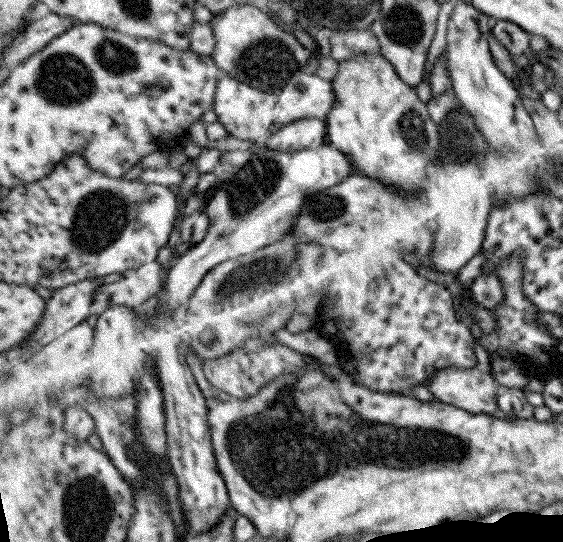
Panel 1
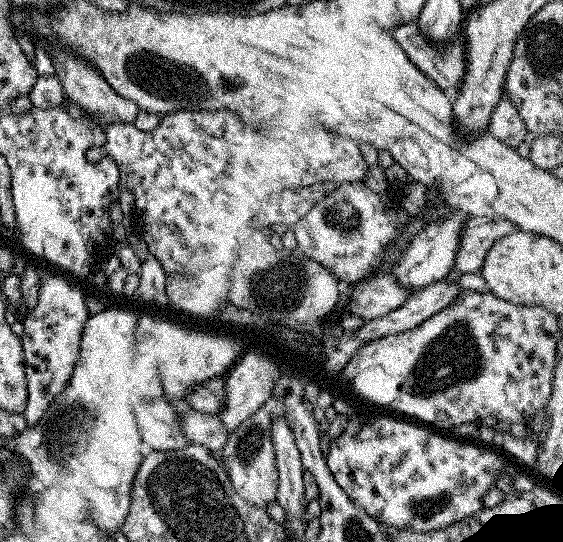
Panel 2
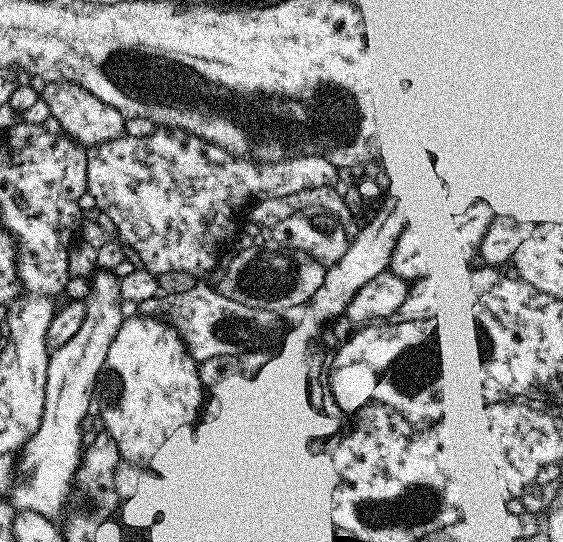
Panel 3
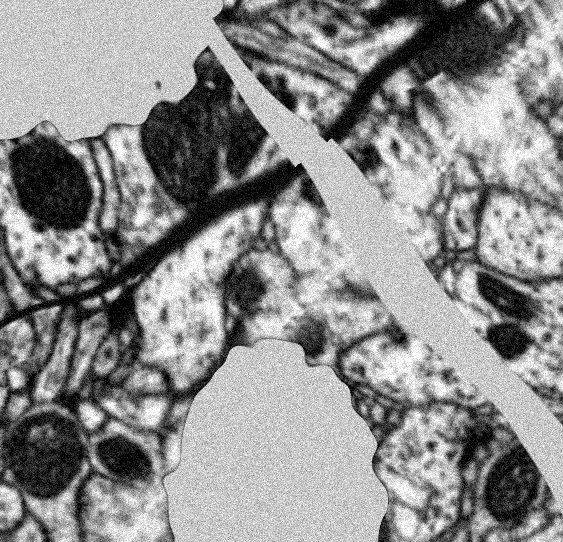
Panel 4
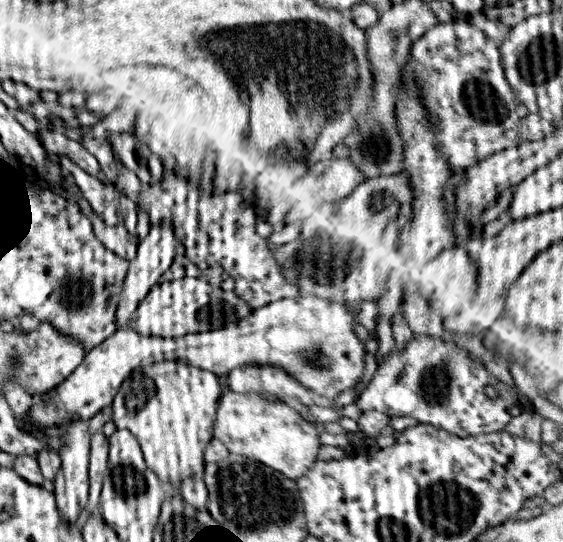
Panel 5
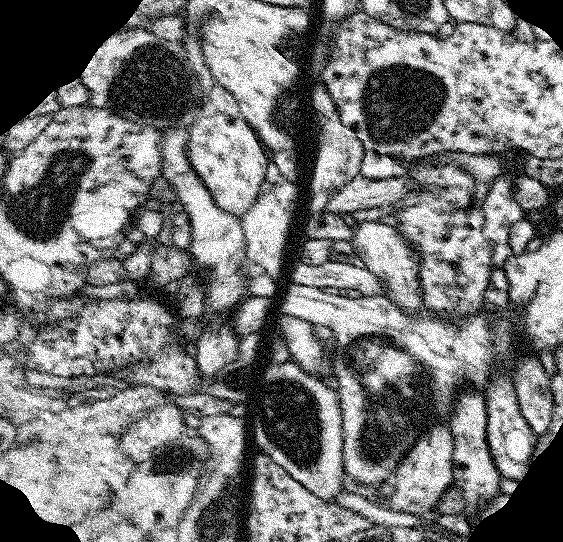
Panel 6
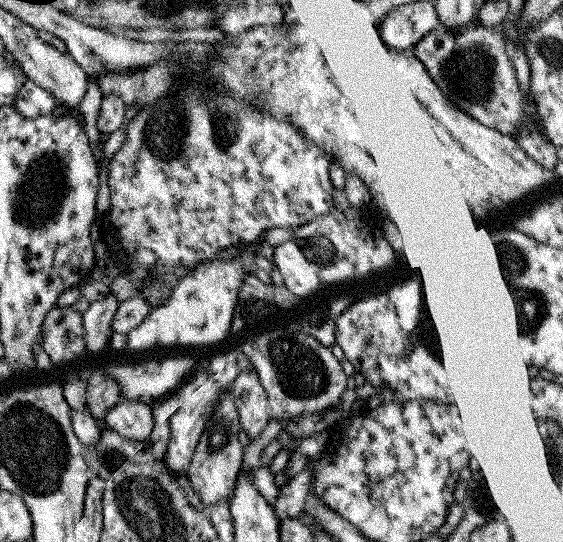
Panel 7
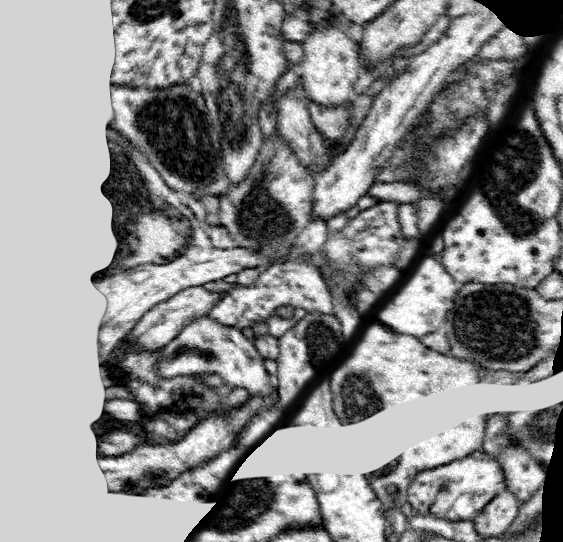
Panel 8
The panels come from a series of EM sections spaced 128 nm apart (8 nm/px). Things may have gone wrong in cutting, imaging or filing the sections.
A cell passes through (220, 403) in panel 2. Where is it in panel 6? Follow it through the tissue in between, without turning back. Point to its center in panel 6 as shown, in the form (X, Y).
(231, 158)

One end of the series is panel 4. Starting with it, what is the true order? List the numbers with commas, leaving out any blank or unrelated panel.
4, 7, 2, 3, 1, 5, 8, 6

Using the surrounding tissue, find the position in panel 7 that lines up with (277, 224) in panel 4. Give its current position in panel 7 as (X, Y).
(280, 268)

